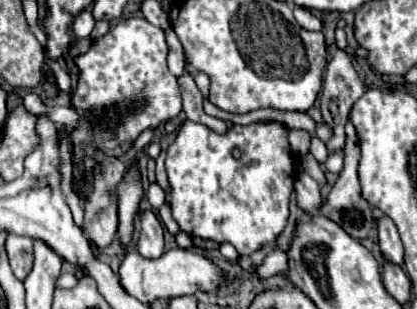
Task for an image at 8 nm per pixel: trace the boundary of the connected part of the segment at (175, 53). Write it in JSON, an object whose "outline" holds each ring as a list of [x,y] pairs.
{"outline":[[[172,28],[166,30],[166,42],[168,42],[168,68],[174,76],[182,76],[184,74],[184,50]]]}

